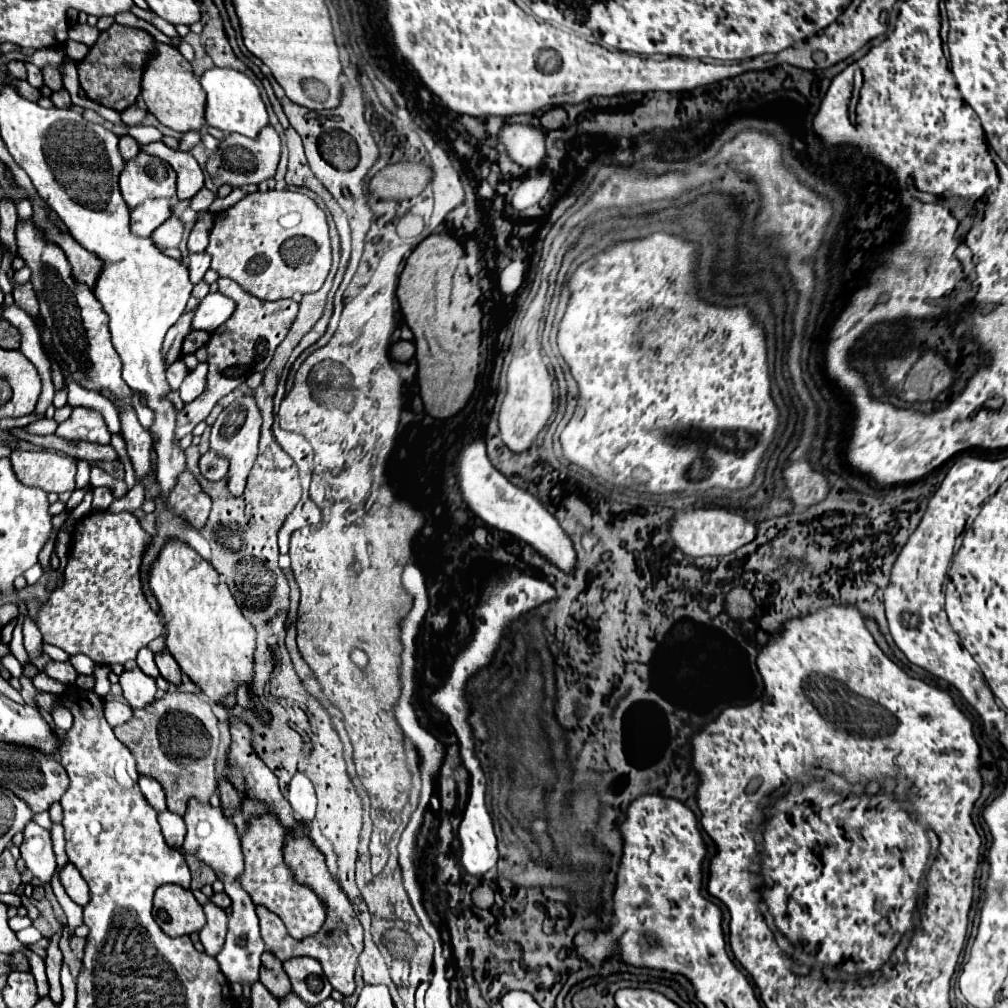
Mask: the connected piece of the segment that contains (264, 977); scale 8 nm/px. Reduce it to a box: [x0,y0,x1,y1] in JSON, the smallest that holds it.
[259,951,291,1001]

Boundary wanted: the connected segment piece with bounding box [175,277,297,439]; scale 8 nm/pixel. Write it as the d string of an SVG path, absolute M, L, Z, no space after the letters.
M221 277L217 283L219 283L219 293L231 297L237 303L237 309L229 317L229 321L219 327L225 331L215 331L211 335L211 341L207 345L207 351L209 351L207 389L195 401L187 403L183 407L183 411L177 413L177 429L175 429L177 439L191 433L197 423L205 421L207 415L211 413L213 405L221 397L231 393L237 385L245 383L251 373L265 371L265 367L269 365L269 361L273 357L273 351L285 339L289 327L293 325L293 319L297 317L297 301L293 301L293 299L279 299L279 301L269 303L269 301L261 301L261 299L249 295L235 281L229 281L227 277Z

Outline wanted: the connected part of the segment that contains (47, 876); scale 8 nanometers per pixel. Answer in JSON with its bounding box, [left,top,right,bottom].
[21,821,55,881]

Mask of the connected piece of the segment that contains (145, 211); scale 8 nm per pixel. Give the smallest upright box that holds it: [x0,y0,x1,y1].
[131,199,173,237]

